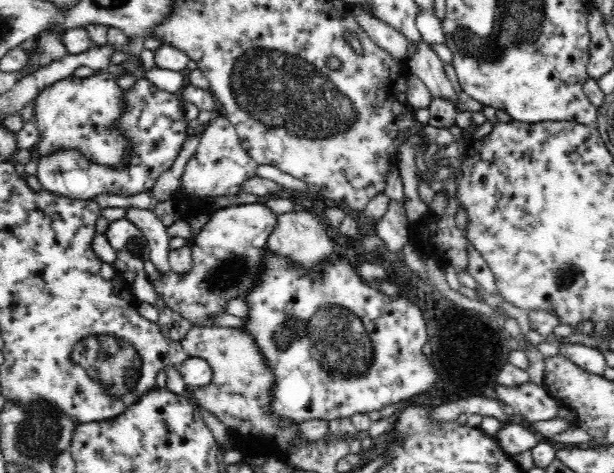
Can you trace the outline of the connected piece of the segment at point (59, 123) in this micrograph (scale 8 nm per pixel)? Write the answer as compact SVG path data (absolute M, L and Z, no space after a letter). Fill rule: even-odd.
M99 70L85 78L68 76L40 90L35 97L34 113L42 134L38 147L40 157L55 150L78 150L92 164L120 166L128 162L133 157L127 149L131 142L109 129L121 117L122 91L108 70Z

